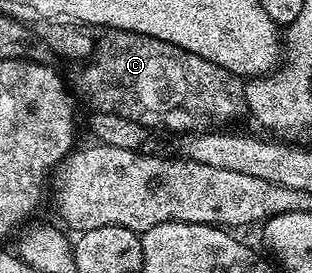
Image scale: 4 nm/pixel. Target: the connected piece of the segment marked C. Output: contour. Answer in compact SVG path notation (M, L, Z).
M63 23L55 28L59 27L60 29L53 30L51 34L46 34L45 40L55 52L56 58L60 62L63 60L61 69L67 85L79 97L83 96L91 104L92 110L119 115L123 119L143 125L150 131L172 129L172 134L175 135L227 127L230 126L227 125L230 121L235 121L247 113L244 82L225 67L217 67L217 63L201 59L201 55L193 55L173 43L165 43L149 35L104 25Z

